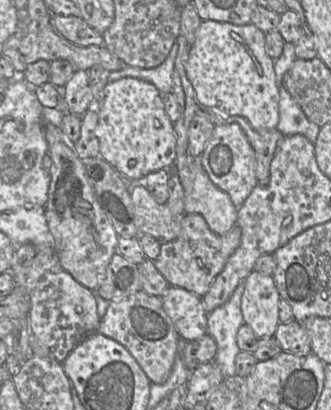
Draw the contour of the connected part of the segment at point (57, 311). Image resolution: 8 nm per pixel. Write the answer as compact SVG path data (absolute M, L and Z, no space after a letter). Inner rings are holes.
M68 272L46 273L31 293L30 333L45 345L50 356L62 363L89 335L98 332L99 317L93 291L78 283Z

